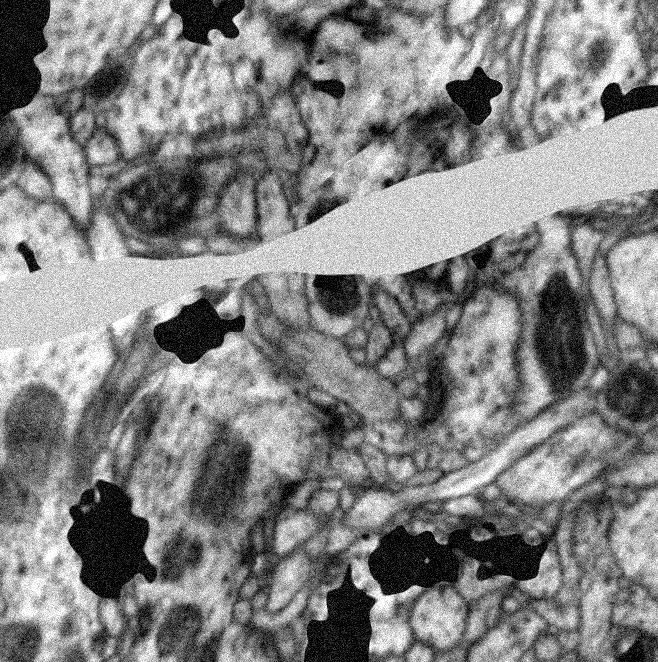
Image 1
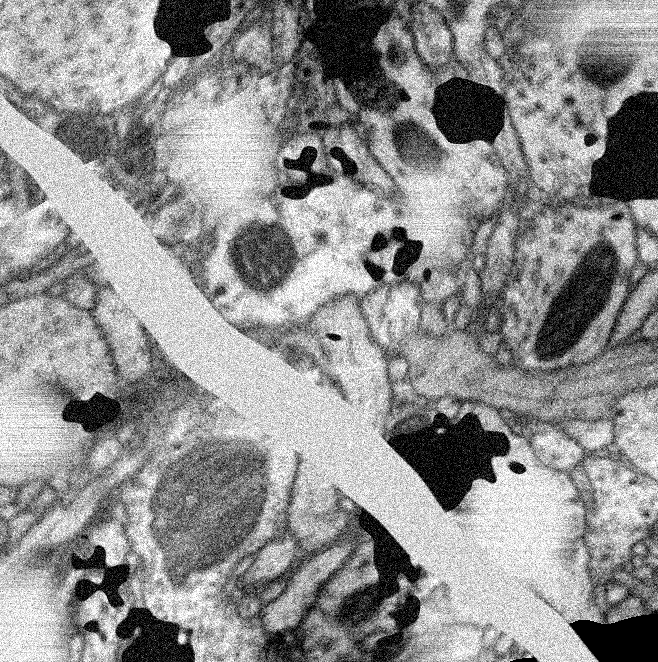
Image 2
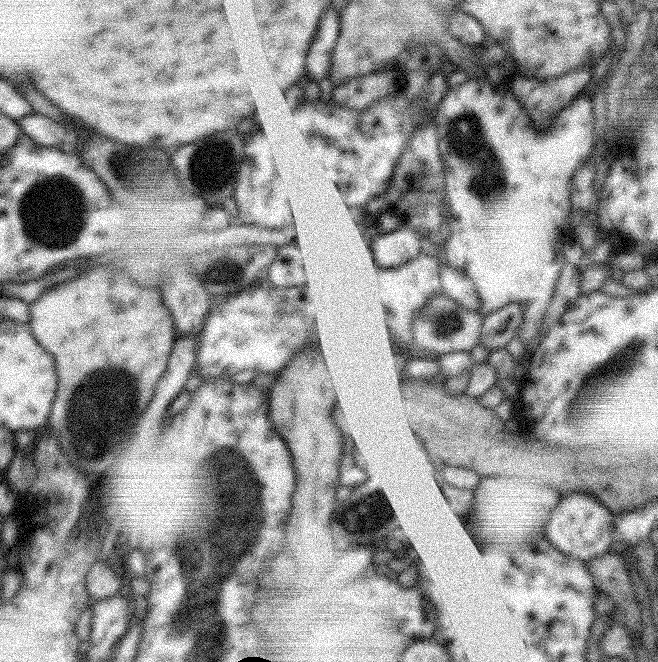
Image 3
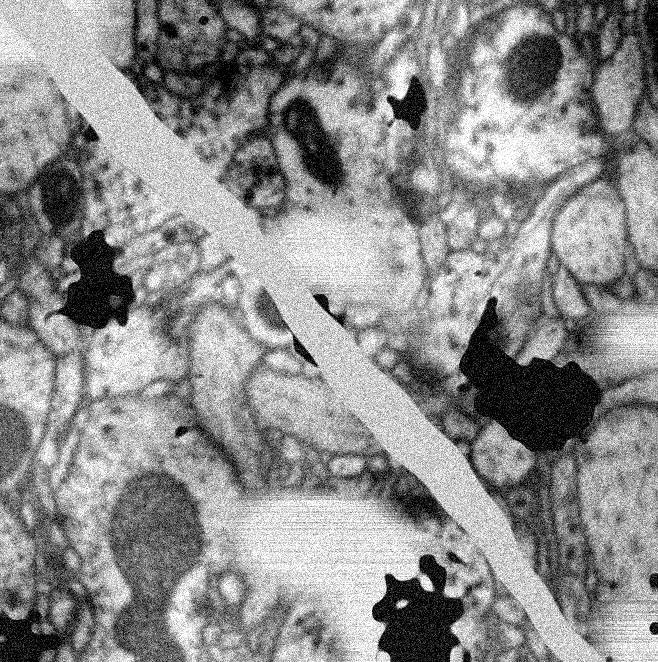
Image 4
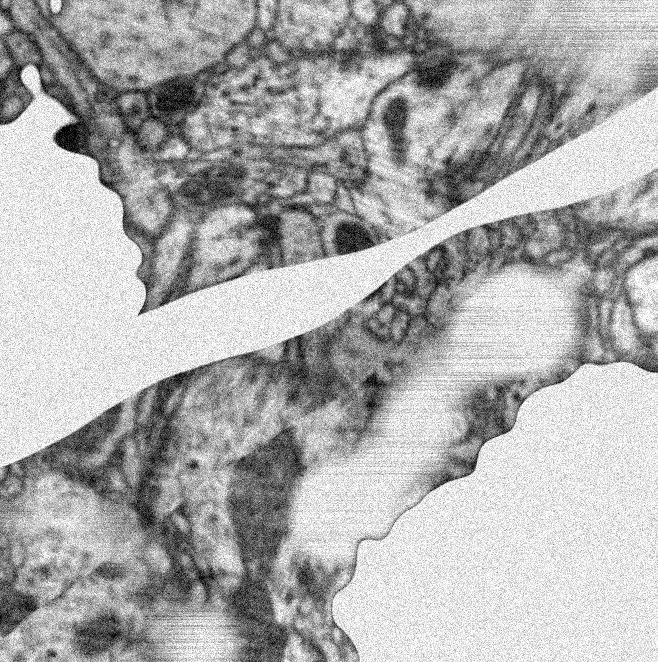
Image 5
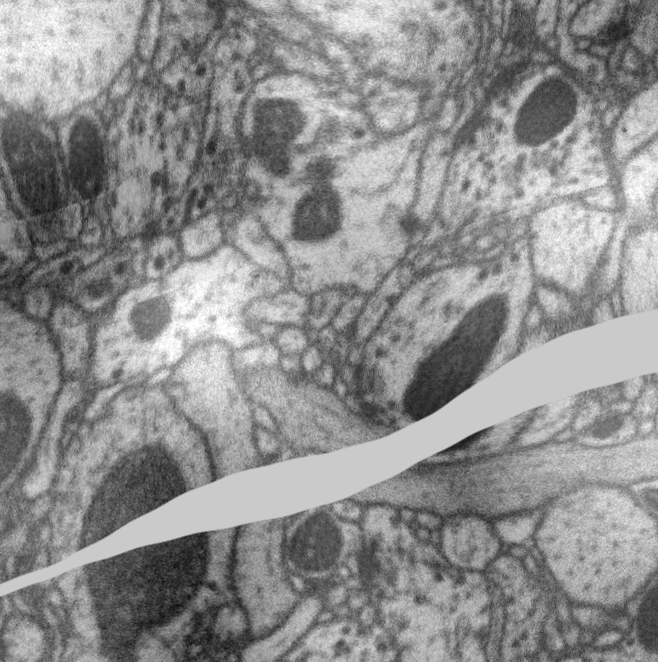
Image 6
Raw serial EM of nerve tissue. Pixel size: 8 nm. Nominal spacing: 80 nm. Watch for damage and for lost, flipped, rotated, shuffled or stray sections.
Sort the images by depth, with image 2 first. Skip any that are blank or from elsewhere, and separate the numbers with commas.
2, 6, 3, 4, 5, 1

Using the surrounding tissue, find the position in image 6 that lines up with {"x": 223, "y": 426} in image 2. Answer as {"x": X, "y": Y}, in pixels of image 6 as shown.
{"x": 138, "y": 429}

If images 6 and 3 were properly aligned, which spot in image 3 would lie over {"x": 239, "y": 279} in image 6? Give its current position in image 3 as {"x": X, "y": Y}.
{"x": 425, "y": 297}

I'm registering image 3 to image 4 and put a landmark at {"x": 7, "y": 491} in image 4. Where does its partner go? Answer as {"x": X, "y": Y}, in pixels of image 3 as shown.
{"x": 101, "y": 469}

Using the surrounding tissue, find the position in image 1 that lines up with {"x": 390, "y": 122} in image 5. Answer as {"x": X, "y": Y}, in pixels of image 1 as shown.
{"x": 322, "y": 70}

